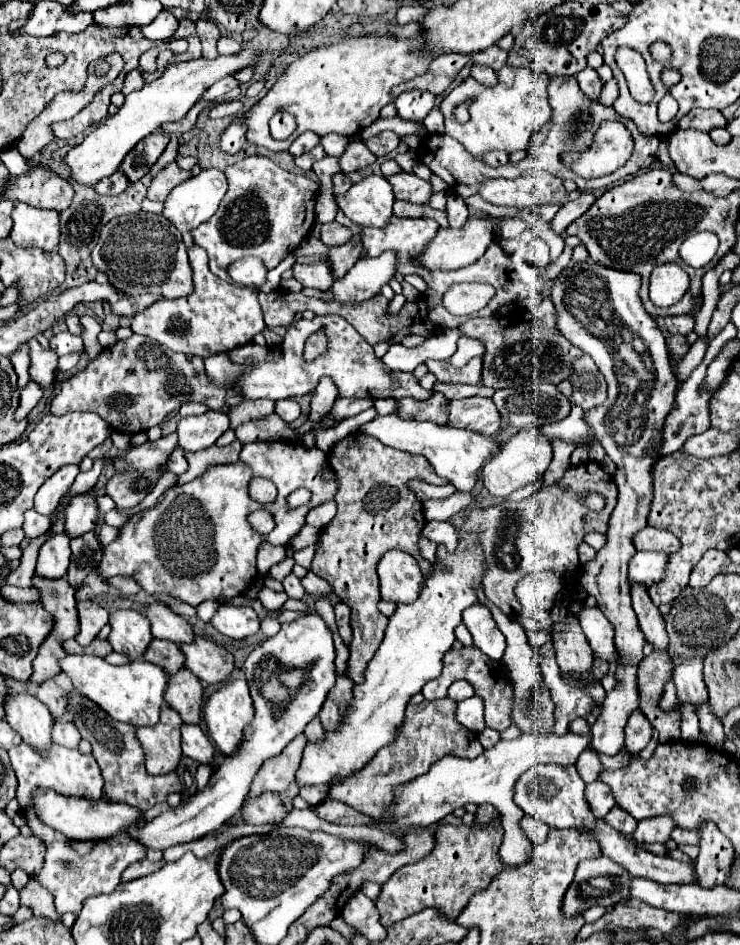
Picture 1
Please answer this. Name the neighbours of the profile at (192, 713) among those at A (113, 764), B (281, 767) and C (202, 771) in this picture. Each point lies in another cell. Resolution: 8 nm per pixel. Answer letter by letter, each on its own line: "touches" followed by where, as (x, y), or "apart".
A: apart
B: apart
C: apart

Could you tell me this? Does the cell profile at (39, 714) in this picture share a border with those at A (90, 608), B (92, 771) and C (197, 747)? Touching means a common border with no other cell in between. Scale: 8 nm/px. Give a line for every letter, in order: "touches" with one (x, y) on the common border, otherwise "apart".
A: apart
B: touches (36, 747)
C: apart

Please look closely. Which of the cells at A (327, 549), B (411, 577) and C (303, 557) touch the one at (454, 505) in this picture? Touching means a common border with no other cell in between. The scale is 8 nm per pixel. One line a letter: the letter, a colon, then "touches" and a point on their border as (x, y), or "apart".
A: touches (423, 512)
B: apart
C: apart

